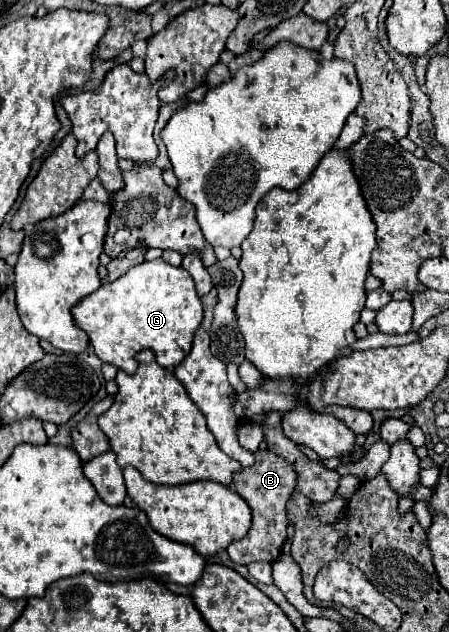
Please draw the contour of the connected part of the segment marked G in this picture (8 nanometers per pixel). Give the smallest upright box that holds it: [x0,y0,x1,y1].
[71,259,203,375]

